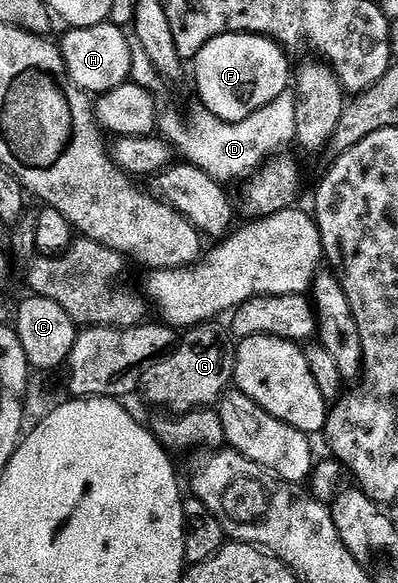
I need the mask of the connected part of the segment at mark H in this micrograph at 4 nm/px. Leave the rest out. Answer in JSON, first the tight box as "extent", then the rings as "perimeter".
{"extent":[59,22,134,96],"perimeter":[[[106,22],[95,27],[68,29],[59,51],[62,60],[77,87],[93,96],[105,95],[128,83],[134,70],[130,37],[120,26]]]}

